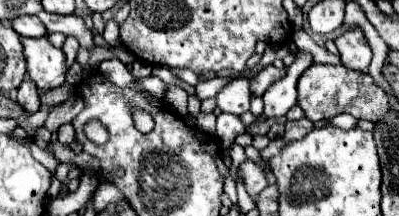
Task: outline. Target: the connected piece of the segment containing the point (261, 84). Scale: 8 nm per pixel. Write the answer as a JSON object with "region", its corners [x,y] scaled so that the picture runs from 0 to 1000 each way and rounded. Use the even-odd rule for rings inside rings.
{"region":[[[672,301],[667,319],[657,319],[642,356],[637,356],[637,394],[627,403],[627,412],[637,412],[637,440],[662,440],[662,421],[682,394],[682,384],[692,384],[697,366],[707,366],[712,356],[712,319],[692,319],[687,301]]]}

